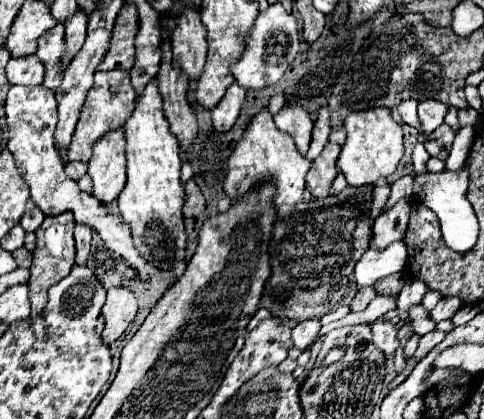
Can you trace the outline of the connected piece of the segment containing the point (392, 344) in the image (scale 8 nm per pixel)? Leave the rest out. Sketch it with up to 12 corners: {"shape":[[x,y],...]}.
{"shape":[[375,321],[375,345],[393,357],[401,347],[399,329],[391,321]]}

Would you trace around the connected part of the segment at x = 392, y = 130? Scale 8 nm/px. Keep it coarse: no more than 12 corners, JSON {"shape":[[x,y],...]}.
{"shape":[[387,107],[345,119],[337,159],[349,185],[375,185],[403,157]]}

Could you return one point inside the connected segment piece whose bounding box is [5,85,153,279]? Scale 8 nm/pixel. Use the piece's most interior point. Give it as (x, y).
(31, 111)

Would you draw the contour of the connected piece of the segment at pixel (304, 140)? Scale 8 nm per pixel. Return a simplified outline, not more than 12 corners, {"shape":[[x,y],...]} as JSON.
{"shape":[[283,107],[275,125],[307,153],[313,121],[301,107]]}

